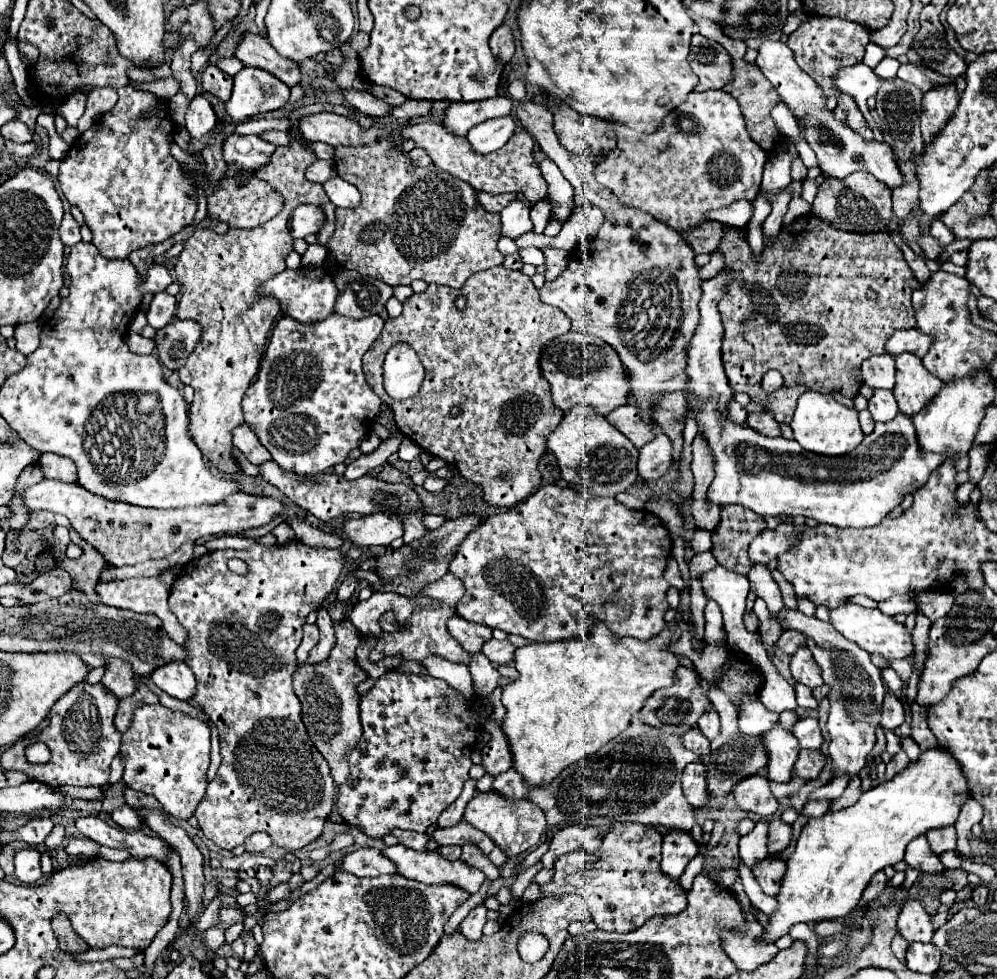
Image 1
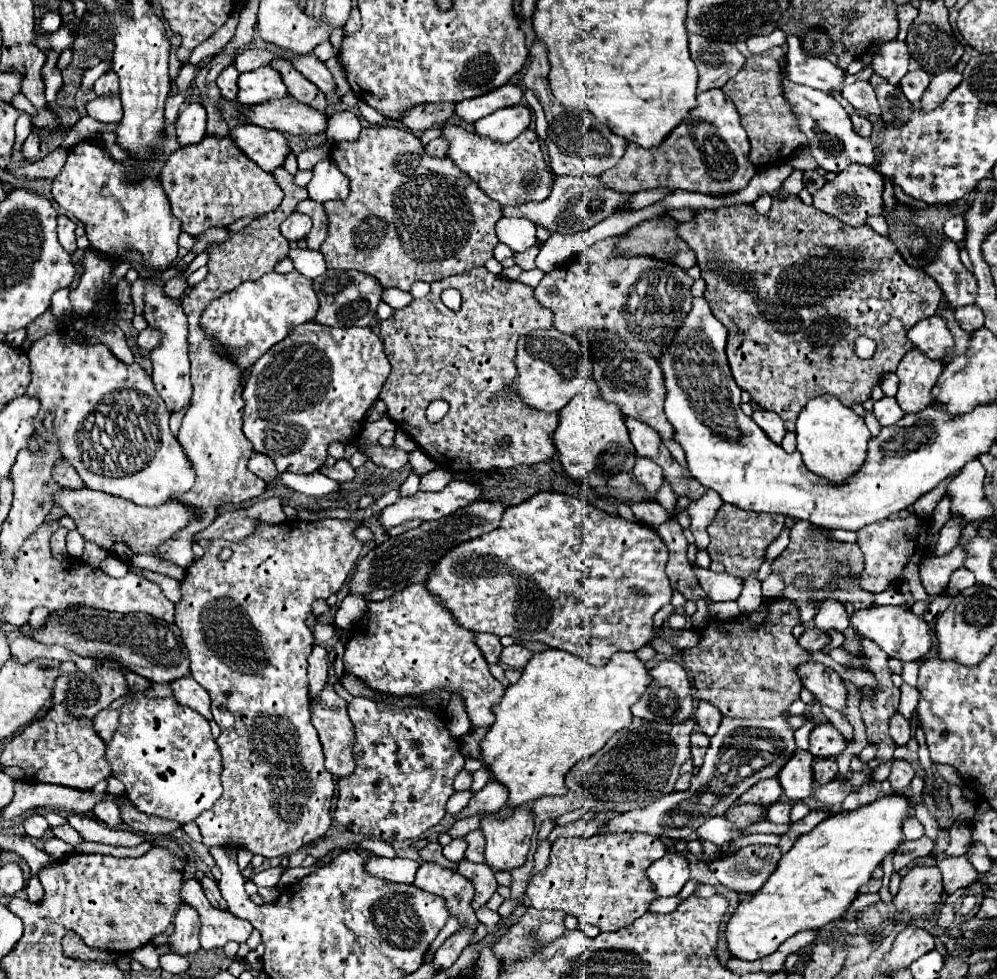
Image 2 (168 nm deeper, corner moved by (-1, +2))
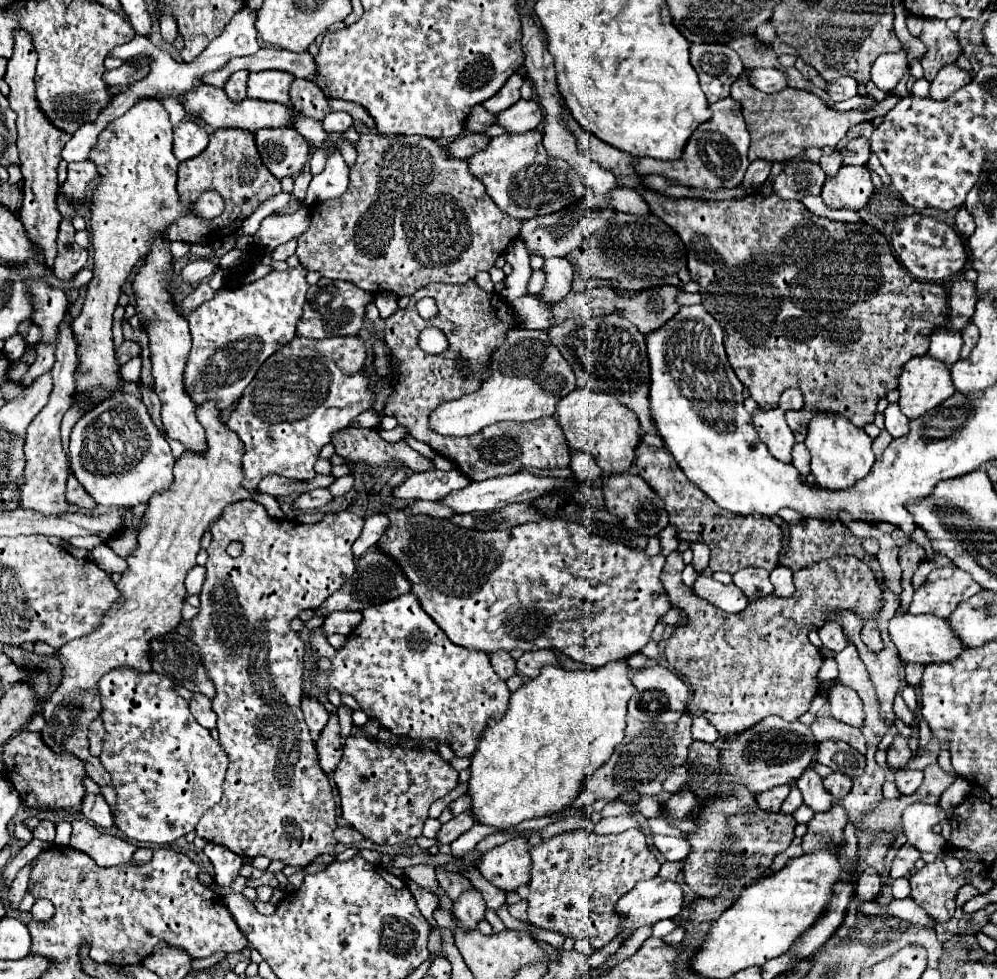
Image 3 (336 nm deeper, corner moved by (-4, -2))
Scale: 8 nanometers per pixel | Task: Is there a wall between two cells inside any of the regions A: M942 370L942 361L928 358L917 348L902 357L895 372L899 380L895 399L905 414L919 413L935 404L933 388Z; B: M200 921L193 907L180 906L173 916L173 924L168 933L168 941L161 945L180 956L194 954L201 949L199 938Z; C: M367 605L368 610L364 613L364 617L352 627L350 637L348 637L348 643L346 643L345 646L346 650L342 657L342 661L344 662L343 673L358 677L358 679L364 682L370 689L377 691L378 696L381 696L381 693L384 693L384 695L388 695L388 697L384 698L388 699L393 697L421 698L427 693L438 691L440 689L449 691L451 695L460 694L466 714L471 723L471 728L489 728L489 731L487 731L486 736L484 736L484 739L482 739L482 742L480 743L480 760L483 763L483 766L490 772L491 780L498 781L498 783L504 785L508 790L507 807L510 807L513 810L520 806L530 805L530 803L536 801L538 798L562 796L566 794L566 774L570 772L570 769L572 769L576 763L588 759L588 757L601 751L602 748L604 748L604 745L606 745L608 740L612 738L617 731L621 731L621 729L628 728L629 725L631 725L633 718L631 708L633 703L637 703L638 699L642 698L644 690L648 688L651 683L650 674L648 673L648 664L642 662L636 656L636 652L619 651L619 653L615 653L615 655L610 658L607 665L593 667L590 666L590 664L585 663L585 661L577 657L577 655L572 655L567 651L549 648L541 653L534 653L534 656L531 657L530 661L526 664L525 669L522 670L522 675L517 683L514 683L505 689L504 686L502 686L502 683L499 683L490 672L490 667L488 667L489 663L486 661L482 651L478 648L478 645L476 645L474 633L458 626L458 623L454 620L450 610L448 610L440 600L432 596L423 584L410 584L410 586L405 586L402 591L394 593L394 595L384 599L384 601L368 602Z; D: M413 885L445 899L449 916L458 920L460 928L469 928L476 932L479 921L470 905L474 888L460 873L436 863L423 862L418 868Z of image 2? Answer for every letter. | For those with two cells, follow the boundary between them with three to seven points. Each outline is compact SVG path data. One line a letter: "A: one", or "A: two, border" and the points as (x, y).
A: one
B: one
C: two, border (505, 689), (499, 703), (492, 709), (494, 720), (490, 727)
D: one

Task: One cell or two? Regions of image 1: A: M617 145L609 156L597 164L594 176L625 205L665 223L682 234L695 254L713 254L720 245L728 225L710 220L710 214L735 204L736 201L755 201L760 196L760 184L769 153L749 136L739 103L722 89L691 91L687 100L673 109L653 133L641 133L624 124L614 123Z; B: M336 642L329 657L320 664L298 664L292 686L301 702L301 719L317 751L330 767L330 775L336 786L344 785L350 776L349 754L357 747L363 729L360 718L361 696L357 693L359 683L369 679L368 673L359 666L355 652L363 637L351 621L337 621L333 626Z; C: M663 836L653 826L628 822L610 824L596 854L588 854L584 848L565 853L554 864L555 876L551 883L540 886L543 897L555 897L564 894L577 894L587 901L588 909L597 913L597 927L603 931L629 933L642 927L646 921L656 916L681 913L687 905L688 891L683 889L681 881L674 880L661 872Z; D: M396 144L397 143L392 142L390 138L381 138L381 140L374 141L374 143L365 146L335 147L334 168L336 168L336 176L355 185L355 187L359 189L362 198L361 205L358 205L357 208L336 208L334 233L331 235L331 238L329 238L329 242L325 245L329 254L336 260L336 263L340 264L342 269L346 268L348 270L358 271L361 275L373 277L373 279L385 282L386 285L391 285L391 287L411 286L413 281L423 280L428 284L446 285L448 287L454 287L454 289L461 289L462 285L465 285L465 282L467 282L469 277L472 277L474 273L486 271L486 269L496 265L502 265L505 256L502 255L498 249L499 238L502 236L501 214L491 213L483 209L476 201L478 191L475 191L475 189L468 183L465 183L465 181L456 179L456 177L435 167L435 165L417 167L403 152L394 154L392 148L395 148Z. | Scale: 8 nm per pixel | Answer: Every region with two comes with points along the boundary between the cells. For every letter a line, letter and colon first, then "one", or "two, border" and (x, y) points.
A: two, border (709, 220), (695, 228), (682, 234)
B: one
C: one
D: one

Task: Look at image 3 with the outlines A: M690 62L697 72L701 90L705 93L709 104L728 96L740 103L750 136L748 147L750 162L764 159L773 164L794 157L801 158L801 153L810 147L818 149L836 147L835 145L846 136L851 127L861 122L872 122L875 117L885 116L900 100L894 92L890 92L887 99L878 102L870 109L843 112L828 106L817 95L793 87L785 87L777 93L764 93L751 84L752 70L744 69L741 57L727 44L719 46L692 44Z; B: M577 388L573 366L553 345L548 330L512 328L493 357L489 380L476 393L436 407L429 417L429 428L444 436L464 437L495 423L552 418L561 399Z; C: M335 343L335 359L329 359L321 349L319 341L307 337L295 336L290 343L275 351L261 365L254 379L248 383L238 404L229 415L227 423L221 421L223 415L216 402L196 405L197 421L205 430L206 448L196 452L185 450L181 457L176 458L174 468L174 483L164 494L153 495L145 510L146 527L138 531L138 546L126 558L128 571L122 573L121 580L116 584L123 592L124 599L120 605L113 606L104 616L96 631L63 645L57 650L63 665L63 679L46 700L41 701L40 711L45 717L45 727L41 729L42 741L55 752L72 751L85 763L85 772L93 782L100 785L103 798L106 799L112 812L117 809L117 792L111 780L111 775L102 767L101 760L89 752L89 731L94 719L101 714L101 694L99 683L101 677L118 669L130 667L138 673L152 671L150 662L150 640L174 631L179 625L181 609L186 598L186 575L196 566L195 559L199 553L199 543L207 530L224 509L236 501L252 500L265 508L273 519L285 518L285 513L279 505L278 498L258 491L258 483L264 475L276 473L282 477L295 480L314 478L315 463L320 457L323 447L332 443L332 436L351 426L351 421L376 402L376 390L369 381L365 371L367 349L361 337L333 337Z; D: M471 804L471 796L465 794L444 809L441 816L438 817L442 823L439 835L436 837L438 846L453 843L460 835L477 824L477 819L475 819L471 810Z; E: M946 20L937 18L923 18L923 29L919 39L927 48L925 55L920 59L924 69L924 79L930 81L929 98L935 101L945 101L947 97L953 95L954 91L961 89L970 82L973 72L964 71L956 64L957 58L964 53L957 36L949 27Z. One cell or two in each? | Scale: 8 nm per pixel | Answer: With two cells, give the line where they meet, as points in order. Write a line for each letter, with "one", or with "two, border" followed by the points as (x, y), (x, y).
A: two, border (744, 69), (729, 87), (730, 95)
B: one
C: two, border (227, 423), (244, 445), (242, 484), (250, 491), (257, 490)
D: two, border (470, 808), (456, 814), (442, 824)
E: two, border (955, 64), (943, 66), (936, 73), (932, 81)

